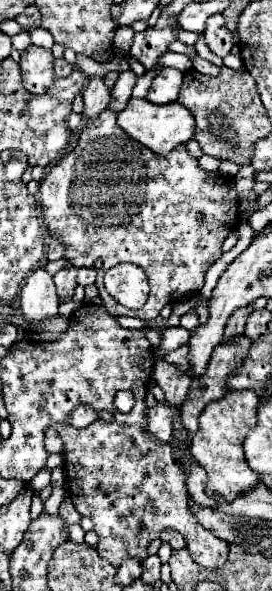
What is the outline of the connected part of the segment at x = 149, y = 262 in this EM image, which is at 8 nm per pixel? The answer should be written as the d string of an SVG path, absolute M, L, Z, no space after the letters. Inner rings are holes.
M102 110L98 114L96 120L90 120L86 122L82 134L80 134L80 140L78 140L78 146L68 154L64 156L56 166L50 168L48 176L44 178L44 182L40 184L40 206L42 206L42 216L44 216L44 224L48 228L48 232L52 236L56 236L62 246L64 246L64 258L68 258L76 268L94 268L98 272L98 278L96 278L96 286L100 290L100 300L104 302L104 308L112 314L112 316L134 316L134 318L140 318L140 320L154 320L158 318L160 310L166 306L166 304L176 304L178 300L182 298L188 298L192 294L196 294L202 284L204 284L204 274L206 270L222 256L222 242L226 240L226 236L236 228L236 224L240 222L240 214L238 214L238 196L236 196L236 188L232 182L228 182L222 174L218 172L206 172L200 168L198 164L198 158L194 158L186 146L176 146L170 154L166 156L158 156L154 154L152 150L144 148L140 142L132 140L118 124L116 124L116 112L112 110ZM120 262L132 262L136 266L142 266L144 272L148 272L148 280L150 280L150 300L144 304L144 308L140 310L128 310L124 308L118 300L112 300L106 290L104 290L104 284L102 284L102 276L104 276L104 270L120 264Z

